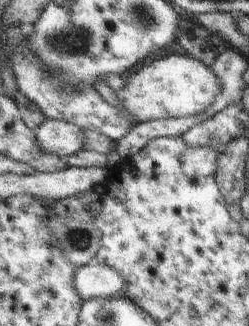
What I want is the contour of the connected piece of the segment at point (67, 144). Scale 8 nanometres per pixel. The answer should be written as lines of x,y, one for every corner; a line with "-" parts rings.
47,119
35,133
38,147
42,147
47,154
62,158
79,153
86,141
82,128
63,120

